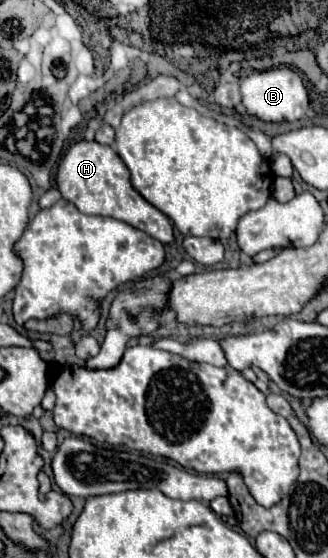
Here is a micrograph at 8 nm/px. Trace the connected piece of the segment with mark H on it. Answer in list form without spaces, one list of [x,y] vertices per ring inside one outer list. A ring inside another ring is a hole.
[[[85,139],[73,143],[57,169],[55,181],[61,195],[67,201],[71,201],[81,213],[125,221],[145,231],[147,235],[159,239],[165,245],[173,241],[173,227],[169,219],[133,189],[129,181],[129,169],[111,145],[101,145],[97,141],[85,141]]]

